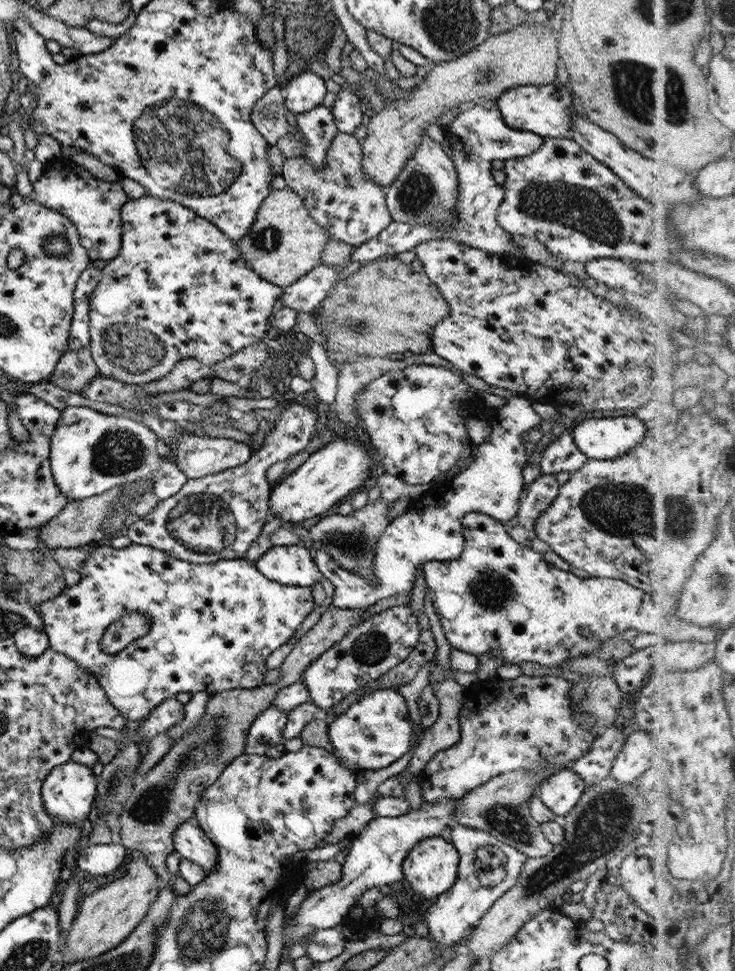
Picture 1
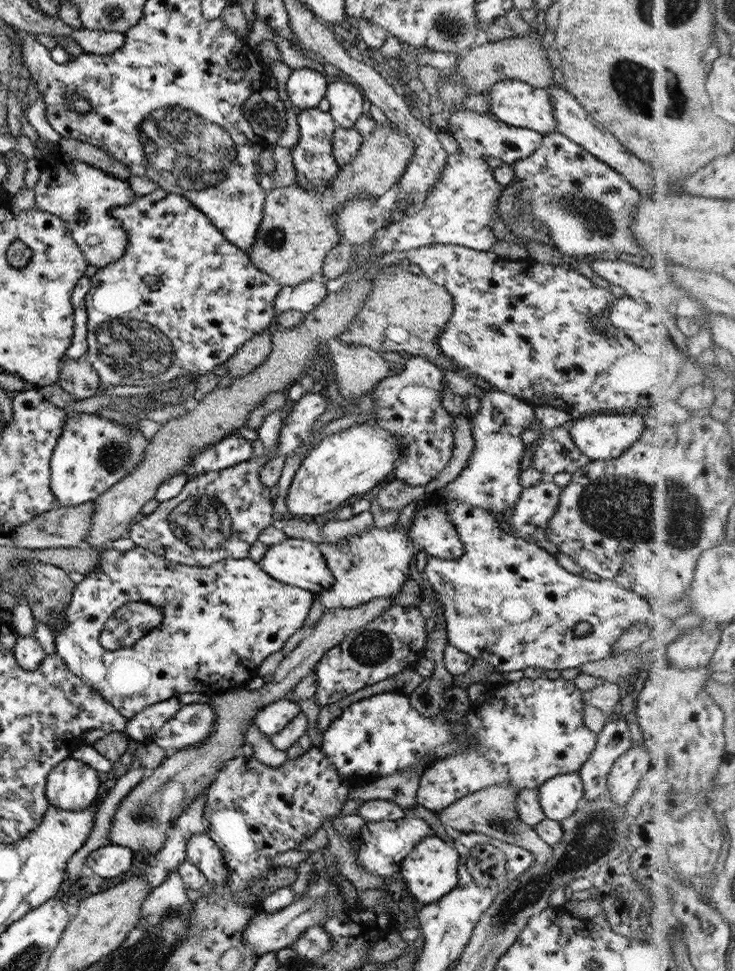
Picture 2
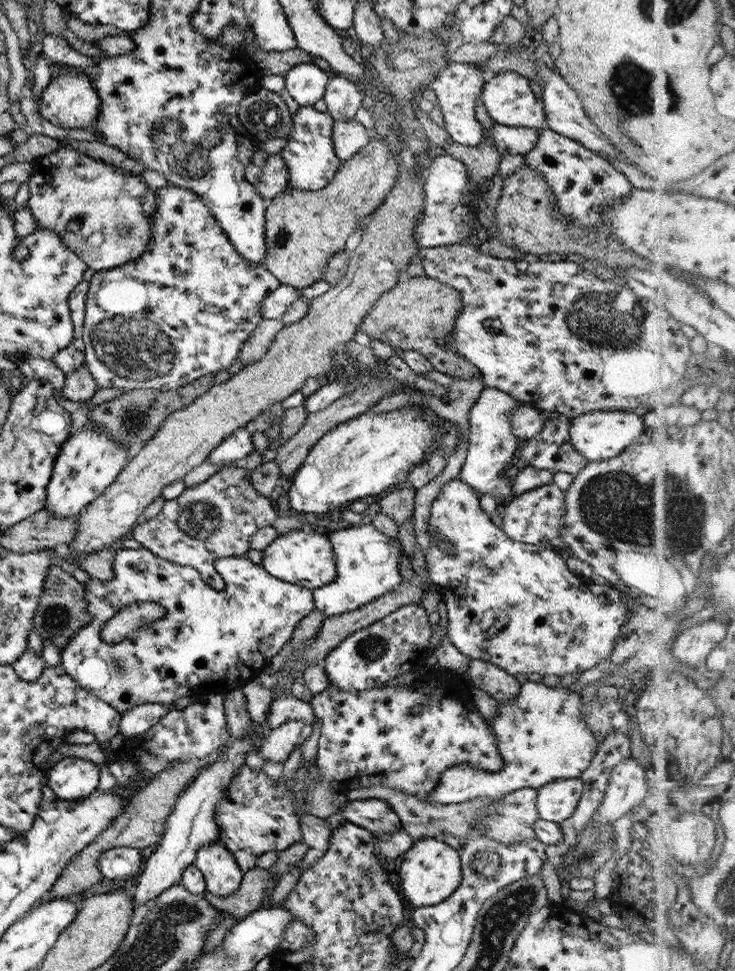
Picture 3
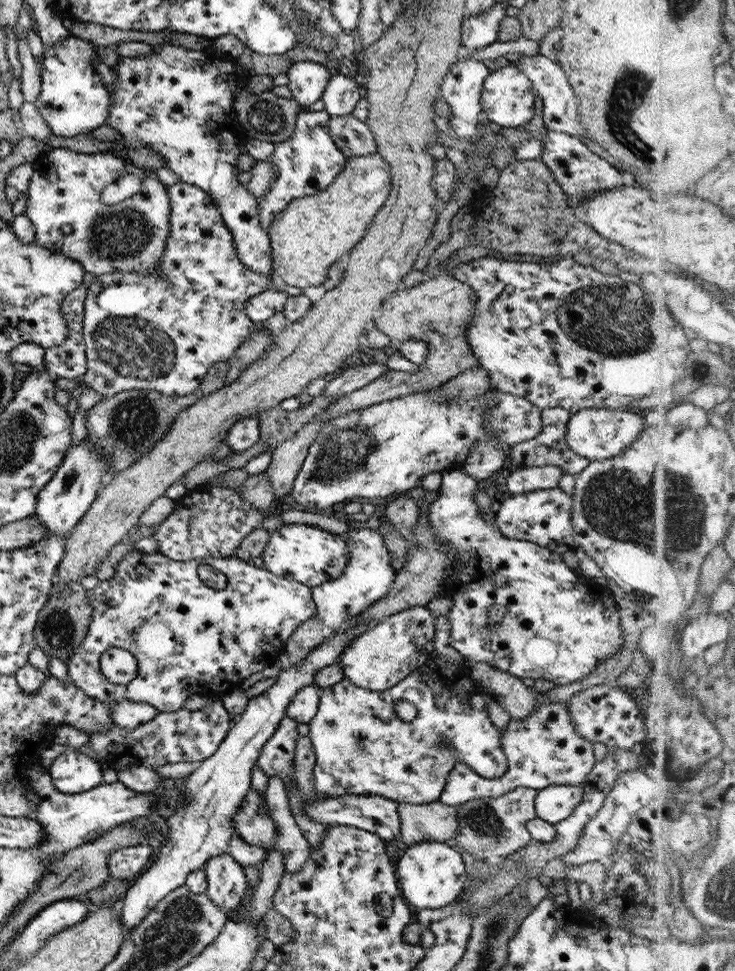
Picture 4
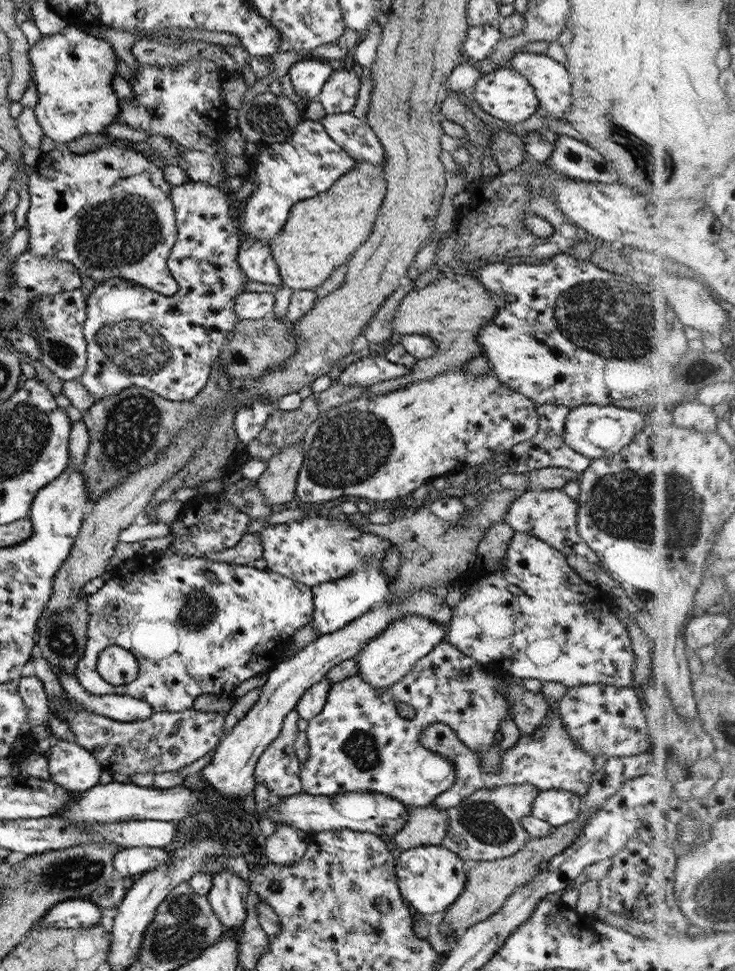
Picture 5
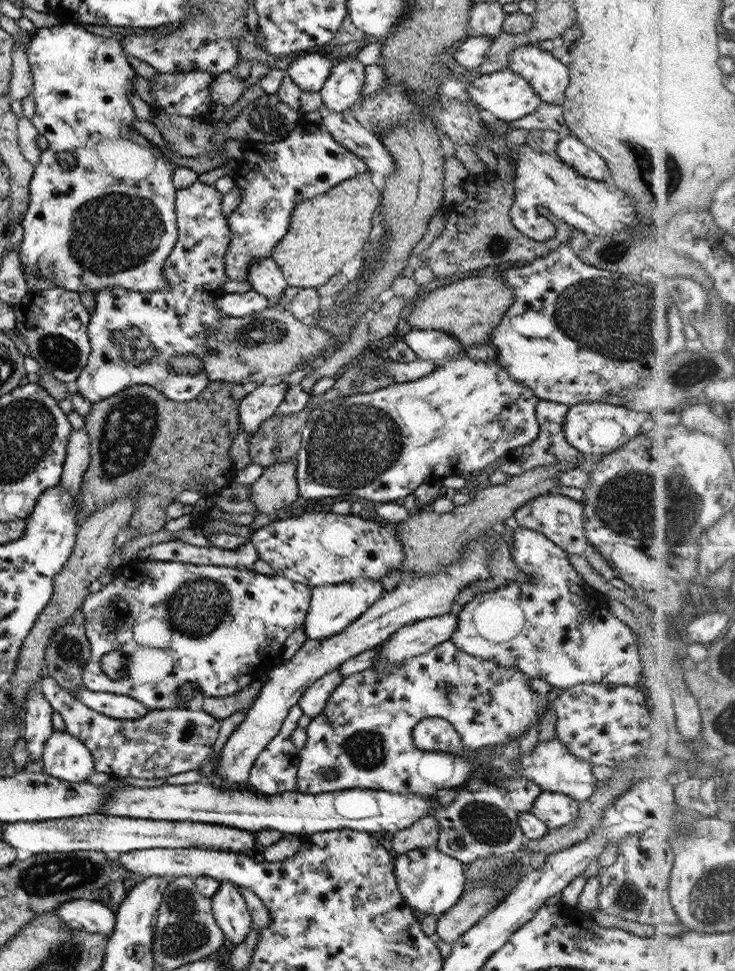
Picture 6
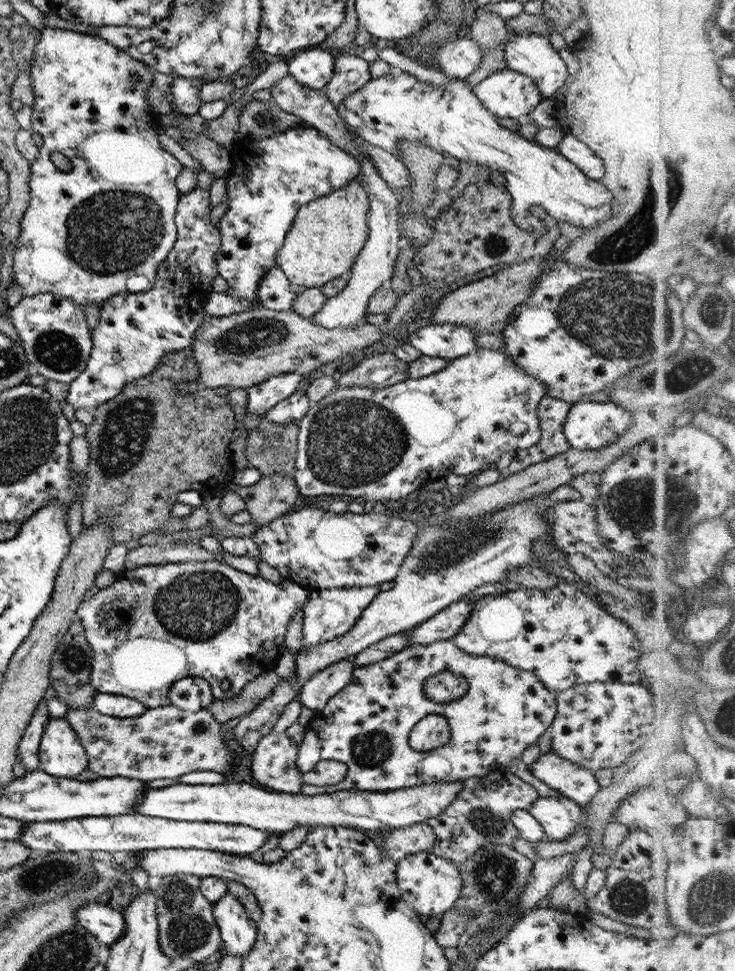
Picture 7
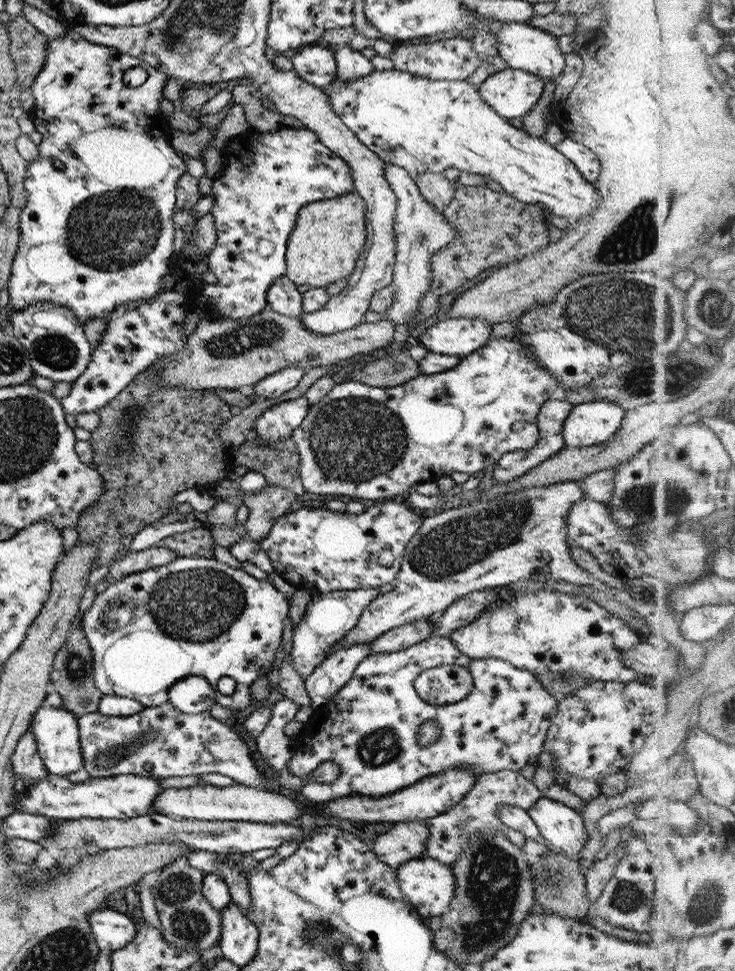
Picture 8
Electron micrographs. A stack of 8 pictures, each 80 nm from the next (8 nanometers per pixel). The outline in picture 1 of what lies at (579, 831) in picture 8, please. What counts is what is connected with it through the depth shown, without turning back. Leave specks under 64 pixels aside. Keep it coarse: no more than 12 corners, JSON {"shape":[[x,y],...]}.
{"shape":[[563,768],[544,778],[539,800],[561,819],[585,787]]}

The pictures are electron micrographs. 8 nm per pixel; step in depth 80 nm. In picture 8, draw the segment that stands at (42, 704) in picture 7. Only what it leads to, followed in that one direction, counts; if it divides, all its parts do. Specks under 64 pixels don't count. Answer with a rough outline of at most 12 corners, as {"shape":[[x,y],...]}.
{"shape":[[31,731],[18,738],[10,756],[14,776],[27,787],[49,775]]}

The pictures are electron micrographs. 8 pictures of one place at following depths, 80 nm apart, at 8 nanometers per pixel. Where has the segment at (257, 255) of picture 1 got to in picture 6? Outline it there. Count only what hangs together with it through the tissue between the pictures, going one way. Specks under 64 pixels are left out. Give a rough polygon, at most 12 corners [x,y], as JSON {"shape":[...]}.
{"shape":[[369,169],[302,200],[271,249],[287,287],[316,288],[368,236]]}

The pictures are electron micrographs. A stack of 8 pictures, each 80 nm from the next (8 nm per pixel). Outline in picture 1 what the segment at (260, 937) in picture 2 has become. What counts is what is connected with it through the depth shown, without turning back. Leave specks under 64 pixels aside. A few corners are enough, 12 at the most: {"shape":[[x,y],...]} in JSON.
{"shape":[[460,799],[373,817],[340,879],[313,890],[281,942],[337,927],[361,893],[403,878],[419,840],[455,824]]}

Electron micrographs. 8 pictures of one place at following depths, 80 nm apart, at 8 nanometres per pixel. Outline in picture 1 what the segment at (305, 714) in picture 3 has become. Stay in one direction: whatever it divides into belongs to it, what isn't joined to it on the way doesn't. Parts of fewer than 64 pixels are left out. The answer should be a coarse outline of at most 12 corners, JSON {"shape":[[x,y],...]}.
{"shape":[[262,710],[249,725],[243,751],[263,756],[278,747],[286,714]]}

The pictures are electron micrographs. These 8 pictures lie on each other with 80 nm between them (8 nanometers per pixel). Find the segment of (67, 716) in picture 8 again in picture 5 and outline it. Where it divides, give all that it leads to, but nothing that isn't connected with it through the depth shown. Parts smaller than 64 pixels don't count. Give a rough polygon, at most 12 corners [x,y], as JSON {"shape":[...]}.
{"shape":[[55,739],[45,755],[51,782],[69,792],[97,784],[87,749]]}

